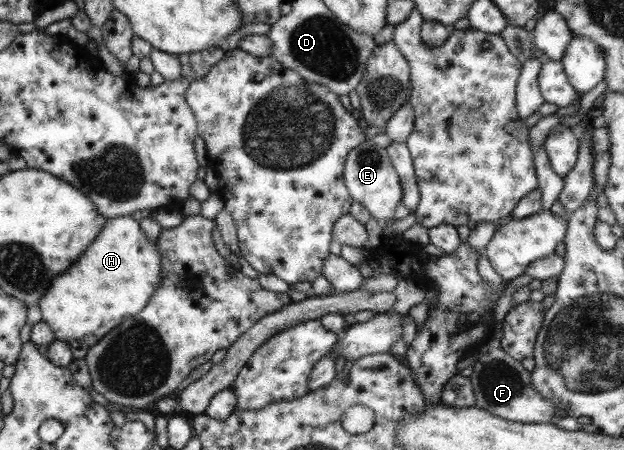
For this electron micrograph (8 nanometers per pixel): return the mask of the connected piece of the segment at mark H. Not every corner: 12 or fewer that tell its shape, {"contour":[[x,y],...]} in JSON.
{"contour":[[108,218],[52,279],[41,321],[73,359],[144,309],[160,254]]}

